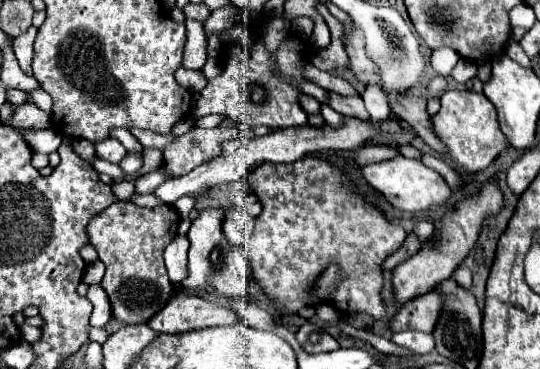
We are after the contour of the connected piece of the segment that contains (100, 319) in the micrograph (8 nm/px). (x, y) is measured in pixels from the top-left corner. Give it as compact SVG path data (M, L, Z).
M91 286L87 292L87 298L93 305L91 326L103 328L107 324L107 320L111 318L111 302L109 302L105 290L101 286Z

